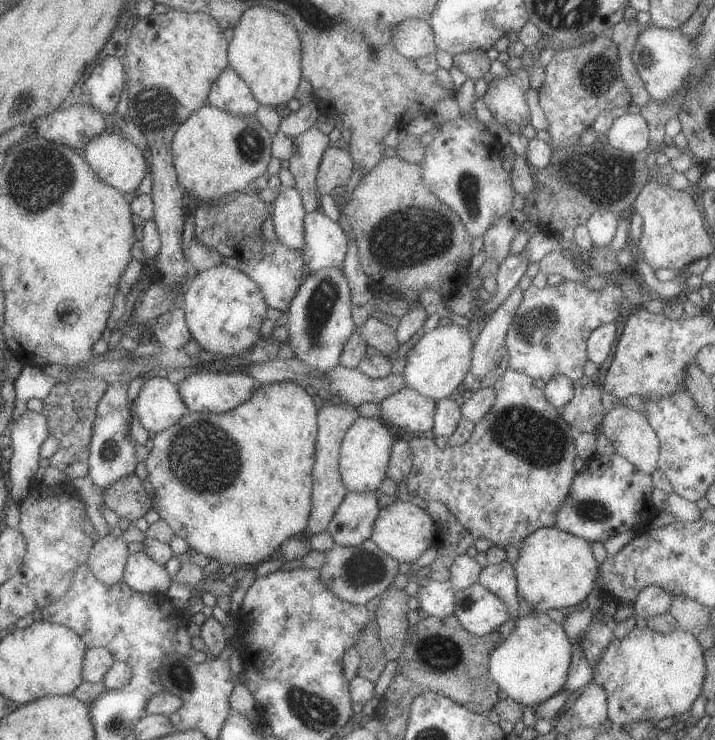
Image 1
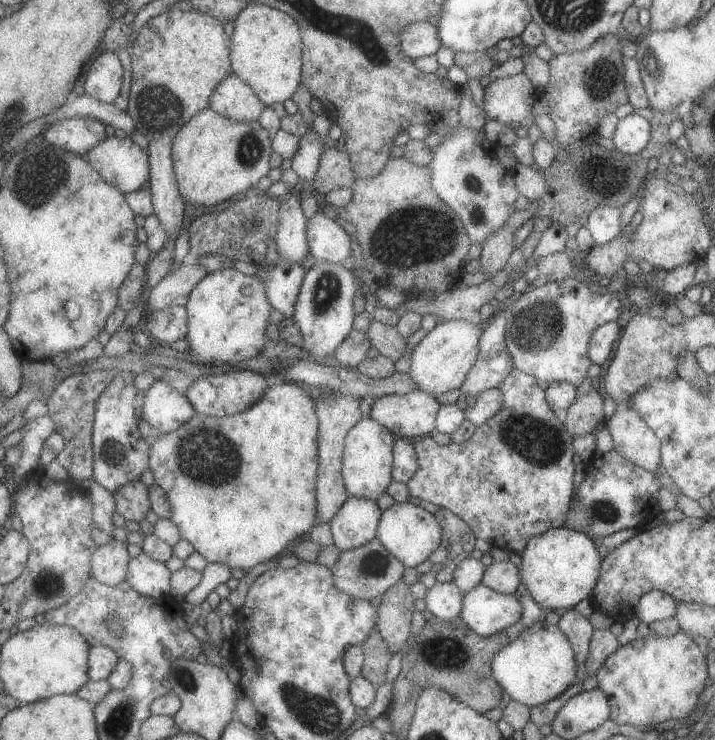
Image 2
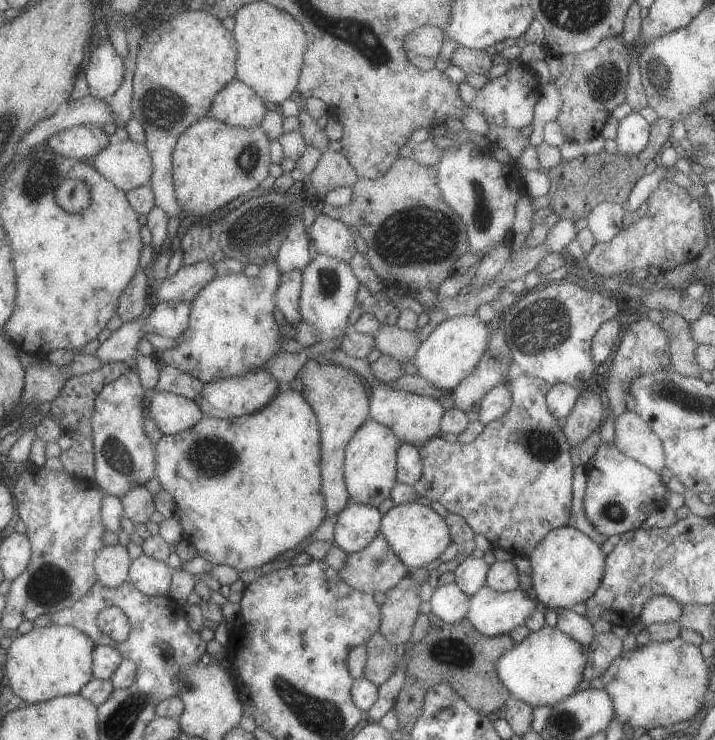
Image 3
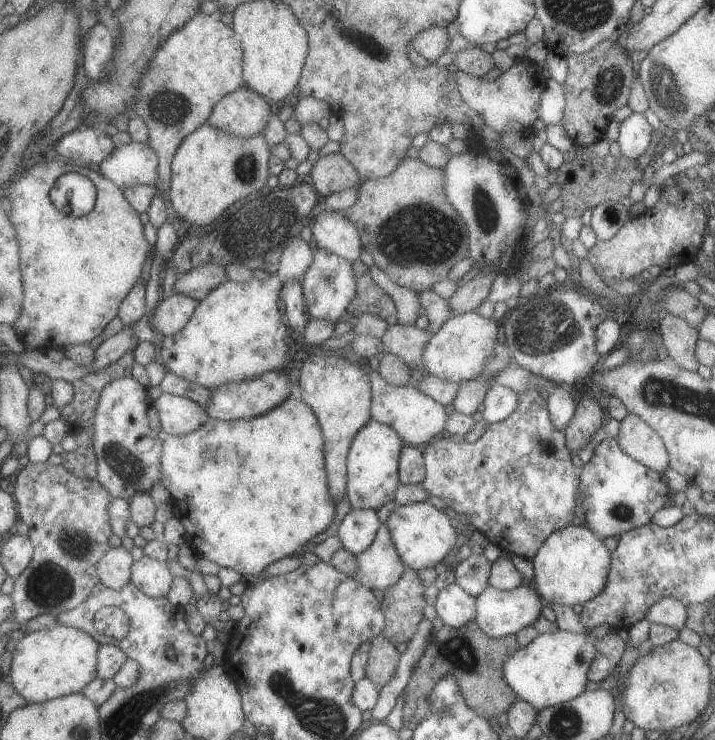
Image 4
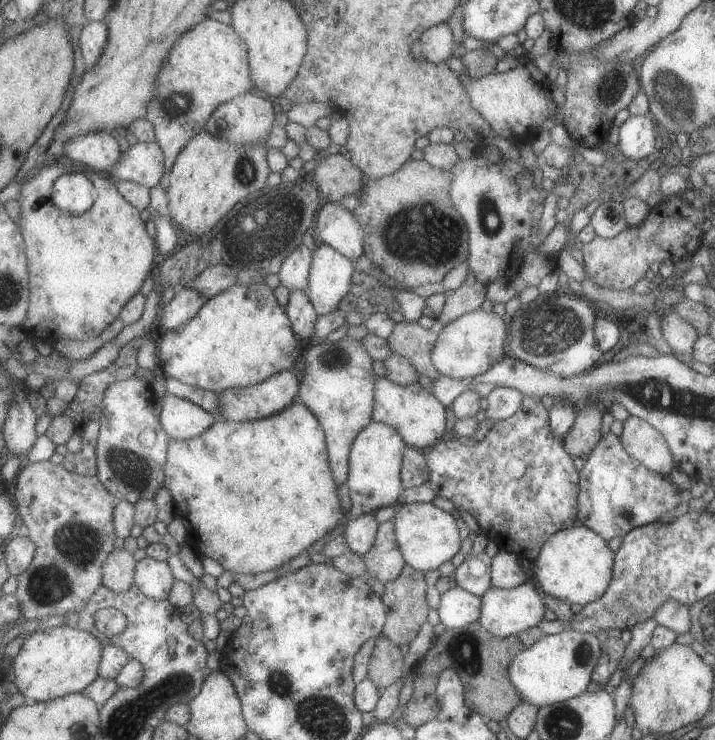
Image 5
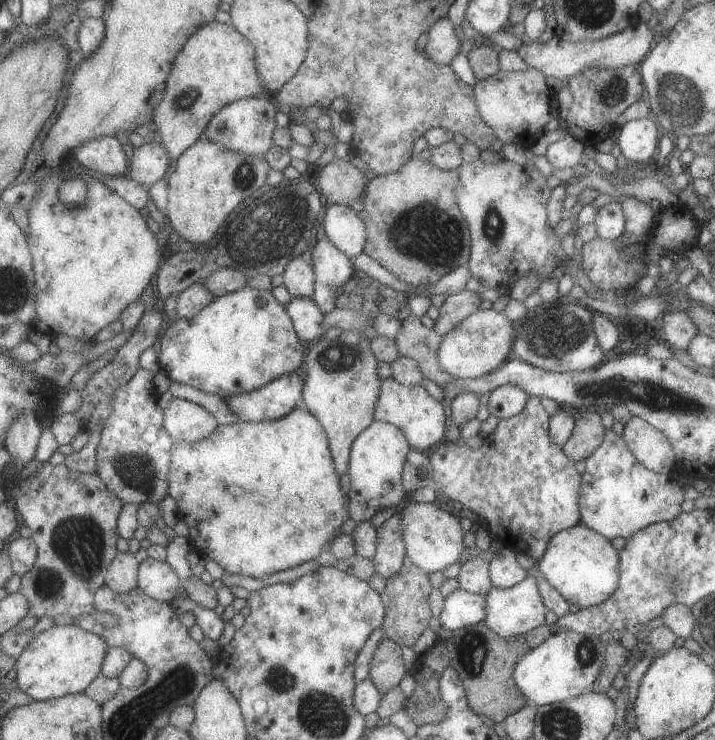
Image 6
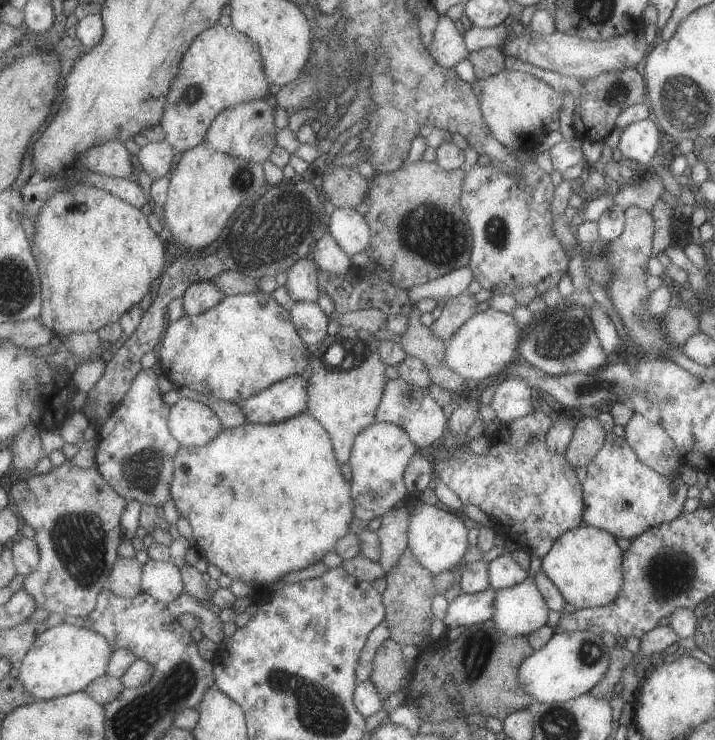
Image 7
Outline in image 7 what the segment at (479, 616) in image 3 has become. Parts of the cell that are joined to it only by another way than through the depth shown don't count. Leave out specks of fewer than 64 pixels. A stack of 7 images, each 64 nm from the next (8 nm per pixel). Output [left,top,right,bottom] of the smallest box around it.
[490,576,549,637]

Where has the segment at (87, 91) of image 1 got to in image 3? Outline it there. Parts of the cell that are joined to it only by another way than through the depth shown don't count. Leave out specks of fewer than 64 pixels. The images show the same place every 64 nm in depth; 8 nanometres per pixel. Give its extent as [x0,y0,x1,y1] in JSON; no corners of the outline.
[86,37,125,102]

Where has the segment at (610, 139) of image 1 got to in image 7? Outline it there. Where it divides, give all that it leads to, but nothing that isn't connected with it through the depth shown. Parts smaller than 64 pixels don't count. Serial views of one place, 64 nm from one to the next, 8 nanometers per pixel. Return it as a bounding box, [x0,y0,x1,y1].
[618,117,662,166]

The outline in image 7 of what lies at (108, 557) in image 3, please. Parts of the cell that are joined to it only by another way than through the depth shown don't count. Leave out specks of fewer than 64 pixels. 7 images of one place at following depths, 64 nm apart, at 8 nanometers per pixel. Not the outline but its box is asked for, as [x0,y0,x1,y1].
[109,557,143,599]

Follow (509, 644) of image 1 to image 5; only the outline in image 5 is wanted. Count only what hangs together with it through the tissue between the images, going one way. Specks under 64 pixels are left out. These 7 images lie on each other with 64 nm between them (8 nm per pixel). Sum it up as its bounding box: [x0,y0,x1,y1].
[508,630,601,707]

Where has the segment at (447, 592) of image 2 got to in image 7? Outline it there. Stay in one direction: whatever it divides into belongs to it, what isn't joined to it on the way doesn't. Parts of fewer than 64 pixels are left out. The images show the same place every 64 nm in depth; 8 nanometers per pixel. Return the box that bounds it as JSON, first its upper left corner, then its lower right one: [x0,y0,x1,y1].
[443,585,495,628]

